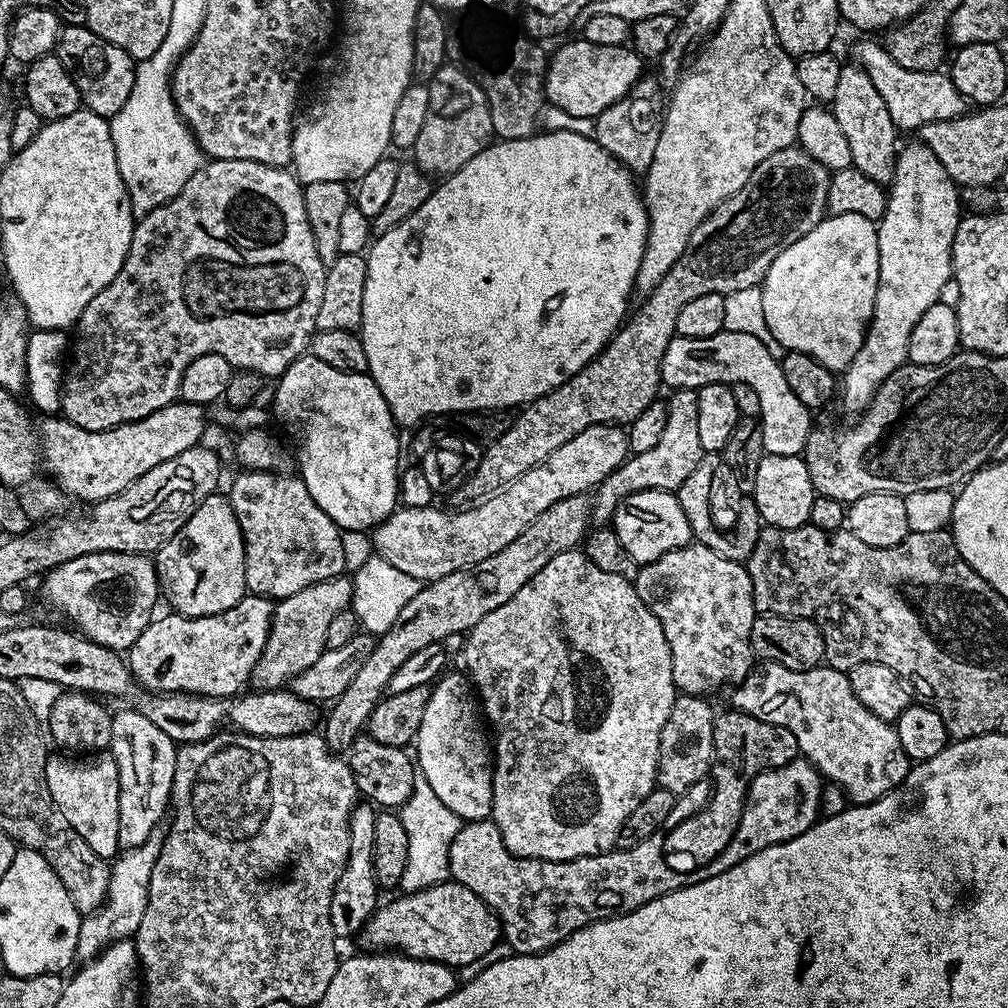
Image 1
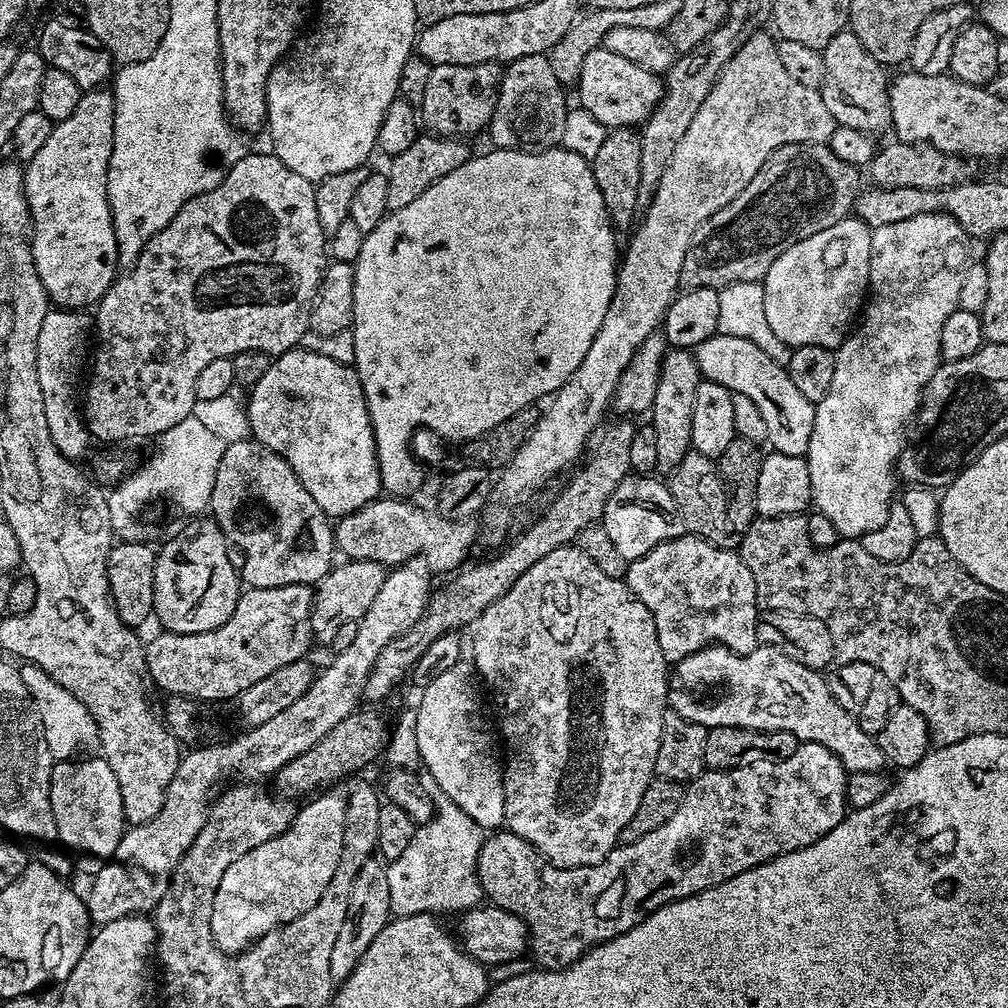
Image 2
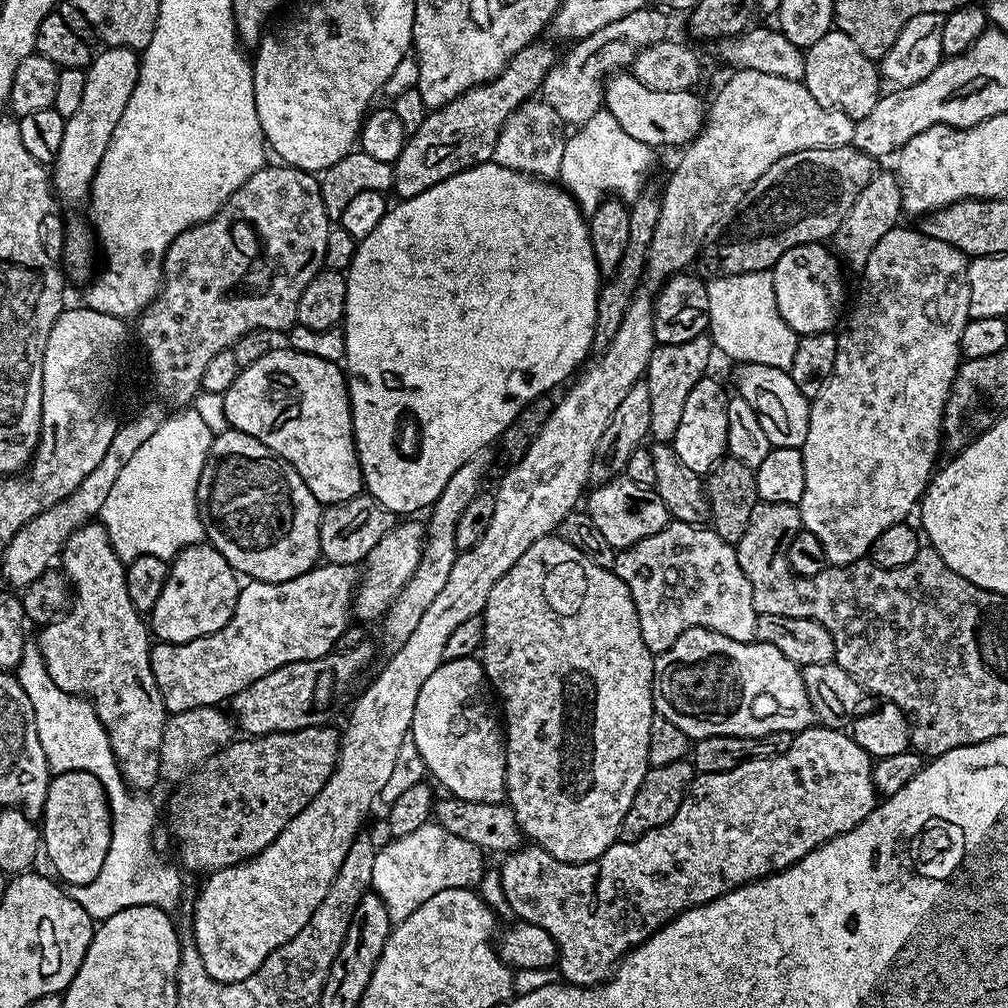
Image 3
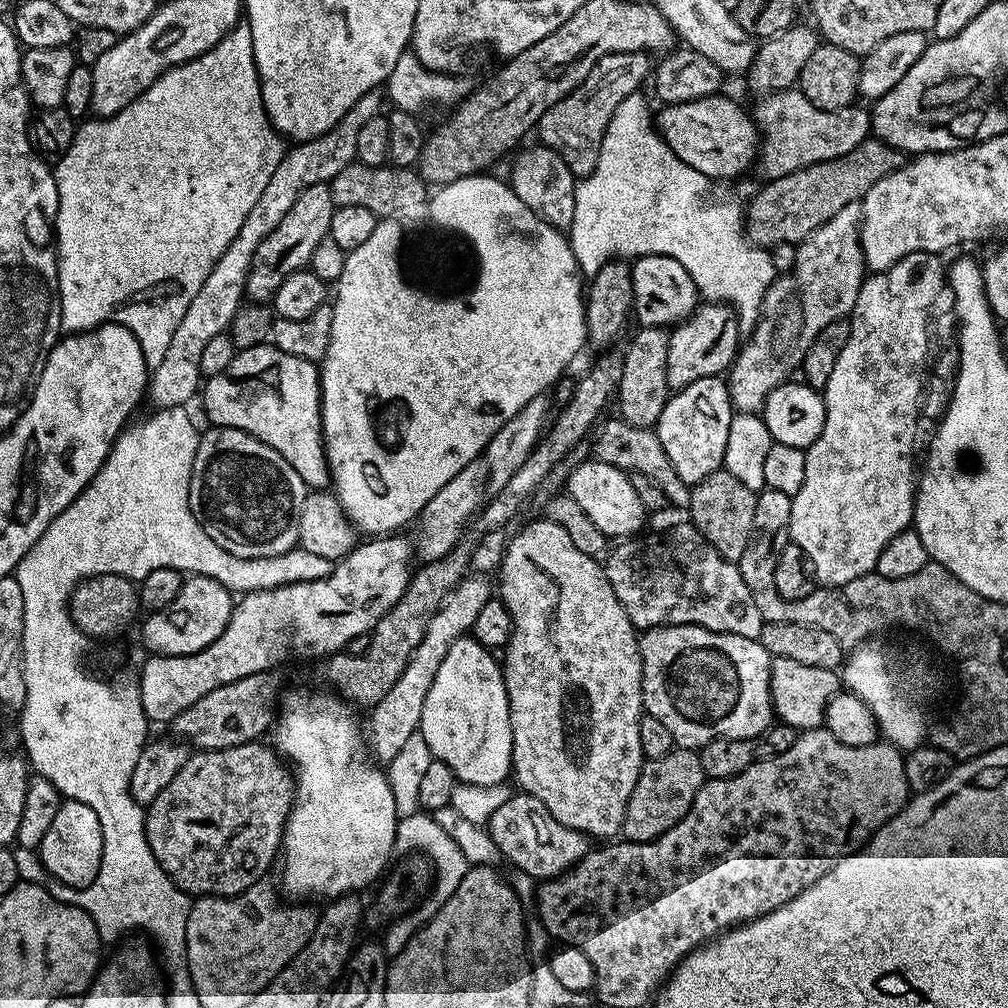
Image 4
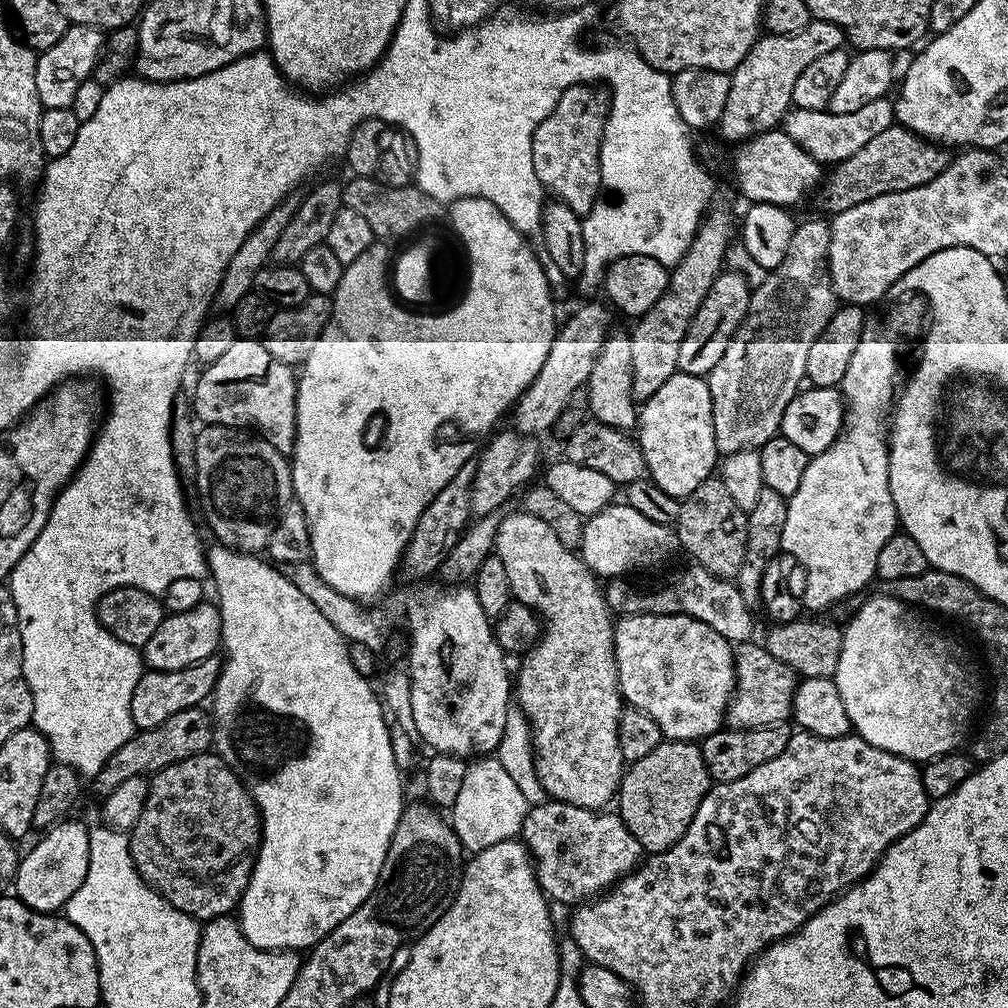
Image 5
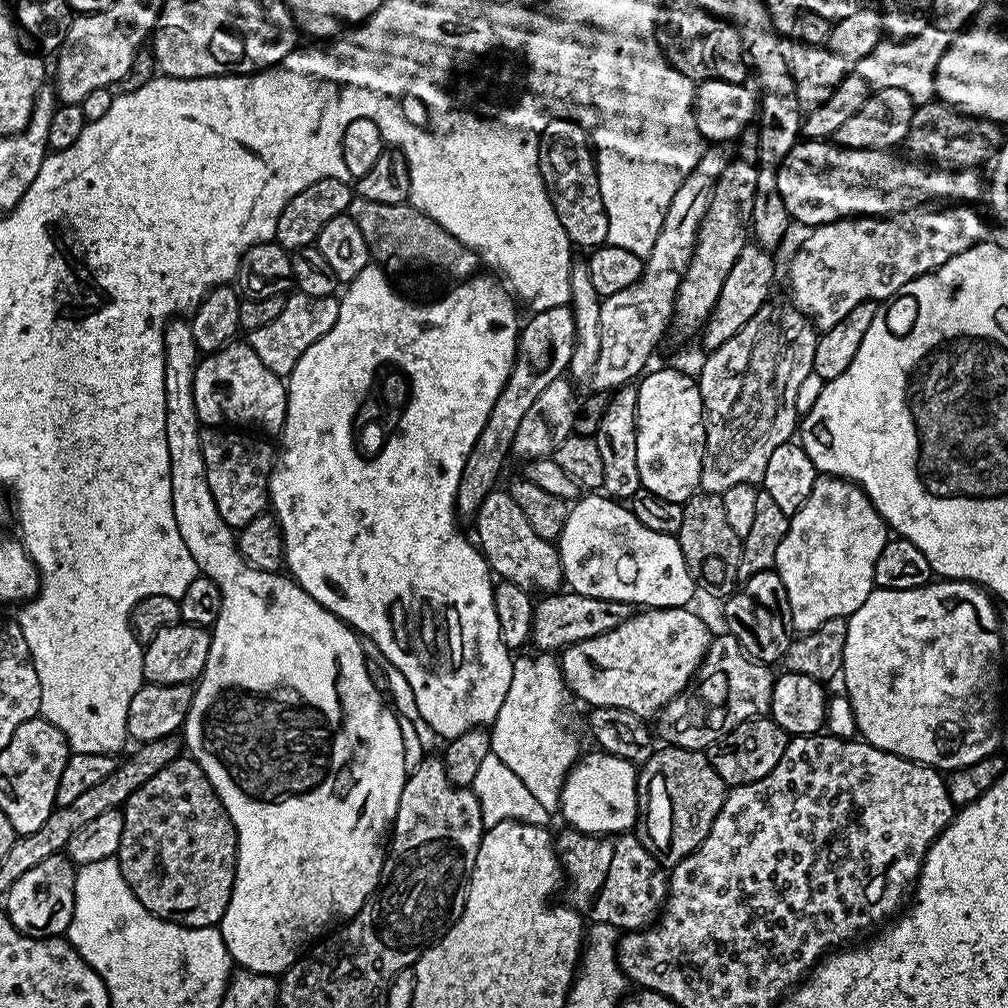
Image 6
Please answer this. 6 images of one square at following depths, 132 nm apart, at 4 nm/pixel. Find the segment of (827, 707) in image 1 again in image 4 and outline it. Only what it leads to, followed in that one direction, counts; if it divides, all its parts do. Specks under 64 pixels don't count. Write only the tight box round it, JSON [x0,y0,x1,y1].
[639,624,774,750]

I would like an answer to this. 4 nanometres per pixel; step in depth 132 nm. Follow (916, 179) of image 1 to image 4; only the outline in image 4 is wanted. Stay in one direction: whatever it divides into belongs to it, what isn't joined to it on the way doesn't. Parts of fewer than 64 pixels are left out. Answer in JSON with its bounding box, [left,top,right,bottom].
[788,252,960,586]

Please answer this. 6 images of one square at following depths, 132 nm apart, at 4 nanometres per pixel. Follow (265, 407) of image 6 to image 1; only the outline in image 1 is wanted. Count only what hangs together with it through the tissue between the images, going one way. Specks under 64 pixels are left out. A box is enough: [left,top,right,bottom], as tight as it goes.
[270,354,402,533]

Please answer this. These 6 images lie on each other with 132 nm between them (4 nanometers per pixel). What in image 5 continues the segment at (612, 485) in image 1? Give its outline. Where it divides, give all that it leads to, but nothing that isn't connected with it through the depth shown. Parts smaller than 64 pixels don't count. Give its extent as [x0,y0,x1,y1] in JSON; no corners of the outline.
[678,270,752,377]

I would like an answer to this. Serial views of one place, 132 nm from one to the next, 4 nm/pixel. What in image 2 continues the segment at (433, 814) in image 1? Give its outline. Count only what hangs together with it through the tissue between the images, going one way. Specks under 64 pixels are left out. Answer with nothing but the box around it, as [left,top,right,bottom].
[387,794,486,916]

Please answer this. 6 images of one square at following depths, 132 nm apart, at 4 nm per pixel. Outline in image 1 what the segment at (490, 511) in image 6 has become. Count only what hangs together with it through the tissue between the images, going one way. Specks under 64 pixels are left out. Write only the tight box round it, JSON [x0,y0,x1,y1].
[464,551,678,860]

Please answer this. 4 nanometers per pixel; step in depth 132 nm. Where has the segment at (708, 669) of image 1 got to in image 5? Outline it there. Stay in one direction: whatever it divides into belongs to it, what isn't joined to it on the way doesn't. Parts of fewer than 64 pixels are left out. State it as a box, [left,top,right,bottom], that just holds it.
[603,566,753,645]

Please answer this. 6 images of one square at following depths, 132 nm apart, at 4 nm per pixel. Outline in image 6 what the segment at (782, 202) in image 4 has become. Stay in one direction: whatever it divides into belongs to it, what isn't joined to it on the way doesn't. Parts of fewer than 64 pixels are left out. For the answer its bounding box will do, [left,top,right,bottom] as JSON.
[906,102,1006,170]

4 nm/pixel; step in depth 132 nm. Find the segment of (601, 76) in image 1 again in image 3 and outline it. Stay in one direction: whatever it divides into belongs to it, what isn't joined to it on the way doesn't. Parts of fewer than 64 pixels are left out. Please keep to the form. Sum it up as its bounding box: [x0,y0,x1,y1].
[603,70,706,150]

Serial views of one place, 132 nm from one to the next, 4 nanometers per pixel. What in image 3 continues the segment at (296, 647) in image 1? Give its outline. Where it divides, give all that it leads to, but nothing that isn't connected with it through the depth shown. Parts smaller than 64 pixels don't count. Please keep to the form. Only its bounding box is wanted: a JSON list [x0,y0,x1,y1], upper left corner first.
[352,518,425,621]

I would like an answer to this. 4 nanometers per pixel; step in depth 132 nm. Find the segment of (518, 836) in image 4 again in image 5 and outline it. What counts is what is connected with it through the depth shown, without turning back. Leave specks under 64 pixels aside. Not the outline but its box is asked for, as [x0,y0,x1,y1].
[522,798,642,906]

